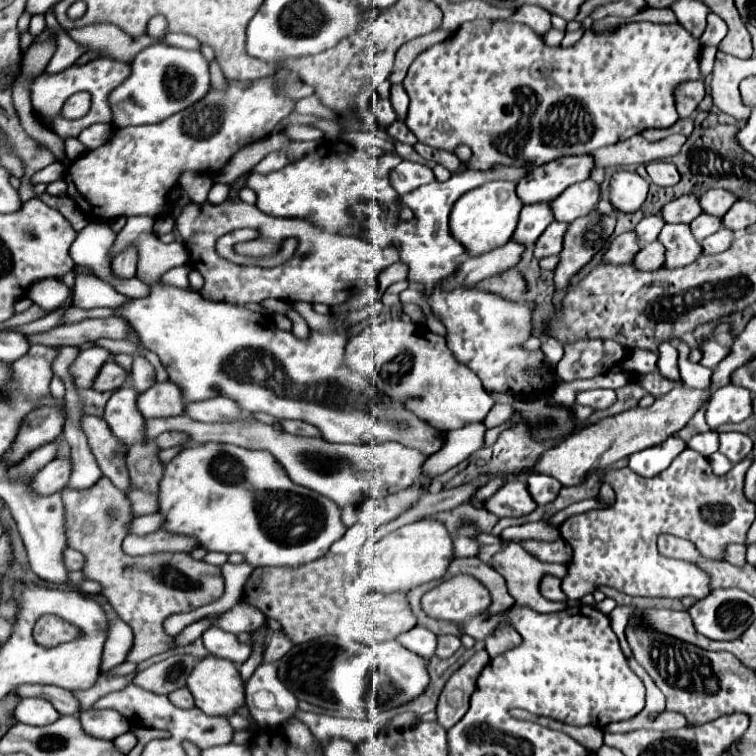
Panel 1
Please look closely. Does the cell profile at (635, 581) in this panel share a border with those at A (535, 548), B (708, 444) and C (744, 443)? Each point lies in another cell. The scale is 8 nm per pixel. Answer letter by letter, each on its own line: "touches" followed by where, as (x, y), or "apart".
A: touches (570, 547)
B: touches (697, 452)
C: touches (742, 460)

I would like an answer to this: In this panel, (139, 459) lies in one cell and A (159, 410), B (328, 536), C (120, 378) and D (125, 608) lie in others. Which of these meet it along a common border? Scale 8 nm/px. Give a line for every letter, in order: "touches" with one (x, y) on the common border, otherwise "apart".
A: apart
B: touches (158, 487)
C: apart
D: touches (130, 505)

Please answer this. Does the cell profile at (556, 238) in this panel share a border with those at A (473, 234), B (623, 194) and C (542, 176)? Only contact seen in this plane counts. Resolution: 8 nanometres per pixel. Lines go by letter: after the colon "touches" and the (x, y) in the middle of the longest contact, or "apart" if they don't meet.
A: apart
B: apart
C: apart

